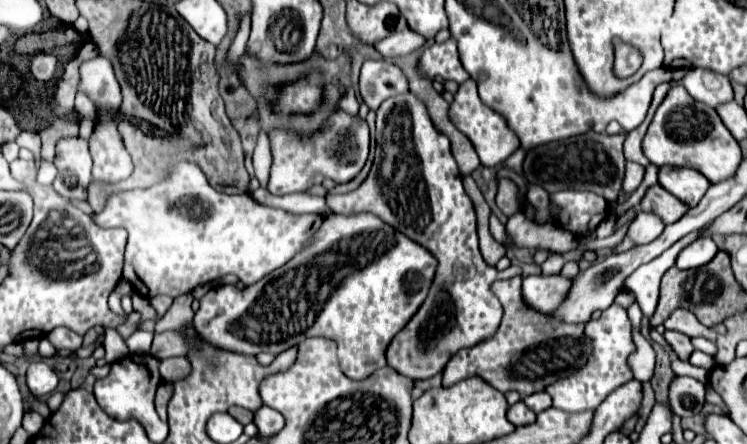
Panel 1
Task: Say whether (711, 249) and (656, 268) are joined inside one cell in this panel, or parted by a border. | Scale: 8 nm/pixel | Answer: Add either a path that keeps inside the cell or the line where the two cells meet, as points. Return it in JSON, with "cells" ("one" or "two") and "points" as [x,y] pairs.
{"cells":"two","points":[[675,265],[682,249],[685,249],[692,241],[701,236]]}

